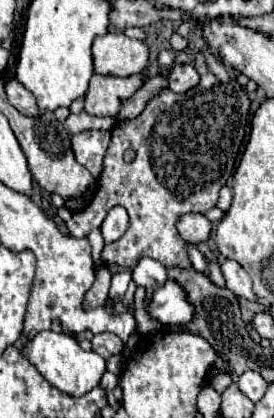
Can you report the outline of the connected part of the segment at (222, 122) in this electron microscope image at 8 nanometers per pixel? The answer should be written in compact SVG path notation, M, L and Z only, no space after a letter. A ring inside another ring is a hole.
M200 52L194 60L194 66L200 74L200 84L194 86L186 94L160 94L156 100L150 100L140 116L132 120L122 120L114 124L112 128L112 140L104 158L104 170L98 178L98 190L92 198L92 202L82 210L72 214L72 218L66 222L70 234L74 238L88 236L94 228L102 224L108 210L116 204L124 206L130 214L130 228L128 232L116 240L114 244L106 244L102 250L102 260L110 266L120 268L134 268L140 258L148 256L154 260L160 260L166 268L188 268L192 270L190 258L186 254L186 242L176 232L176 220L188 212L206 212L216 206L218 192L226 184L228 176L234 170L234 164L238 160L244 134L246 134L246 122L248 122L248 110L250 100L246 90L230 76L224 68L212 68L210 66L212 54ZM132 148L136 152L136 158L132 164L124 164L122 154L124 150Z

